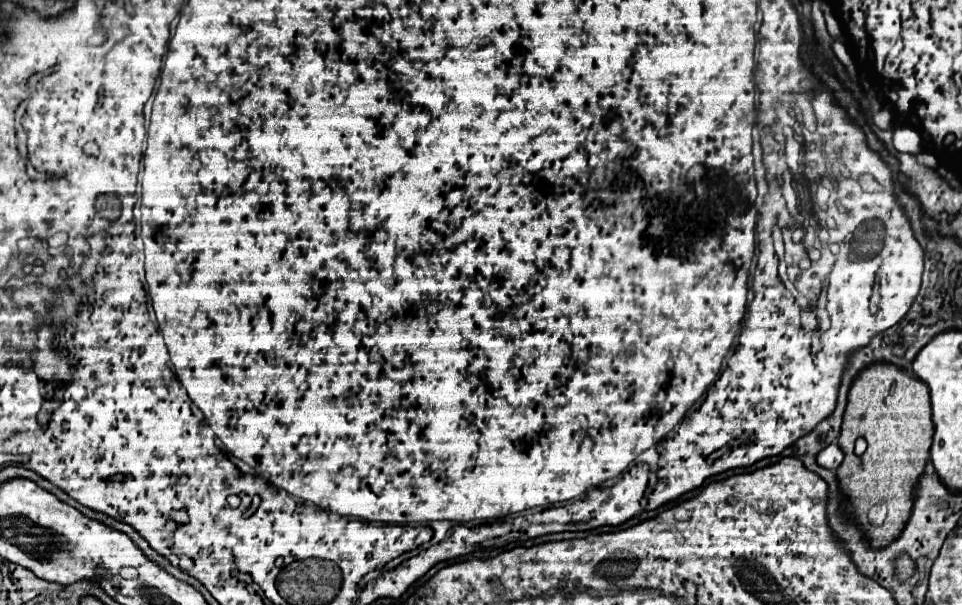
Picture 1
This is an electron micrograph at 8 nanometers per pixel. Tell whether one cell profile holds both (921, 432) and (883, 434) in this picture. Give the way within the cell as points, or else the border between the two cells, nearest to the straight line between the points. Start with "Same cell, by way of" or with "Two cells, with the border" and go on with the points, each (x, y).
Same cell, by way of (902, 440)

